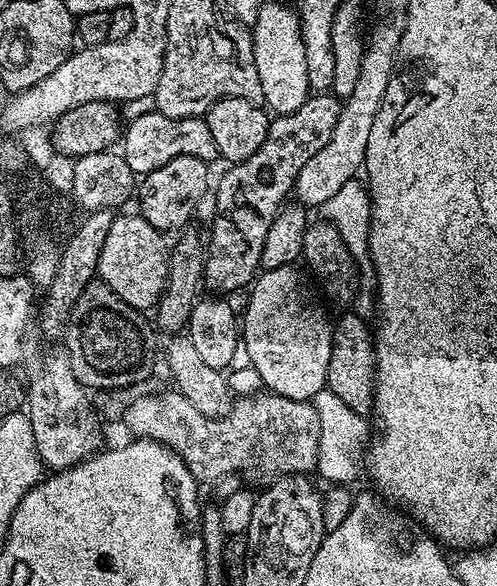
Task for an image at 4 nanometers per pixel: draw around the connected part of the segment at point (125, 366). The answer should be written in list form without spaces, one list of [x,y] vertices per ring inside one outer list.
[[[93,281],[82,289],[62,336],[74,377],[86,389],[132,387],[152,375],[152,331],[145,316],[135,311],[114,289],[102,281]]]

